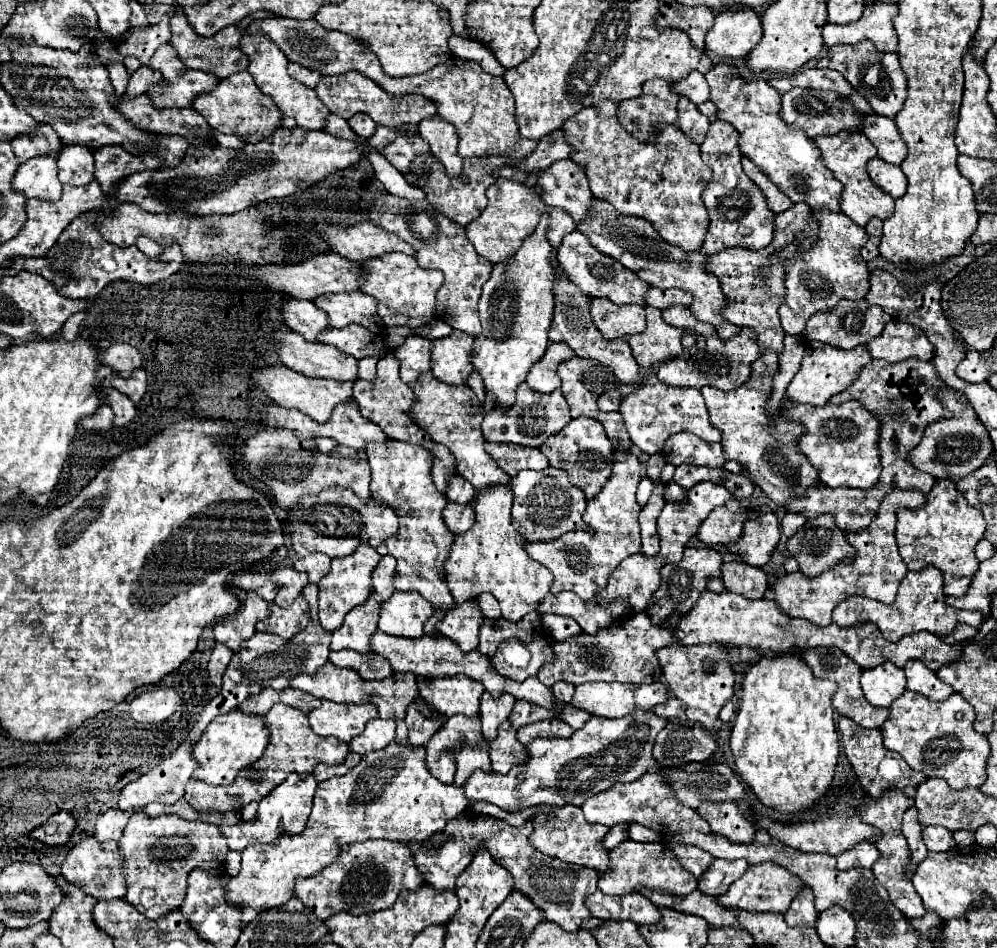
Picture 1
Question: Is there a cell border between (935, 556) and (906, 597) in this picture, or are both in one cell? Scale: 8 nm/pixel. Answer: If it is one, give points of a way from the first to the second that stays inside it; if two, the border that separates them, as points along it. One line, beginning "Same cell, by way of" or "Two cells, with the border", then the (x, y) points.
Two cells, with the border (908, 570), (923, 572), (923, 569), (928, 569), (930, 566), (939, 569), (941, 575), (943, 575), (943, 593), (946, 596)

